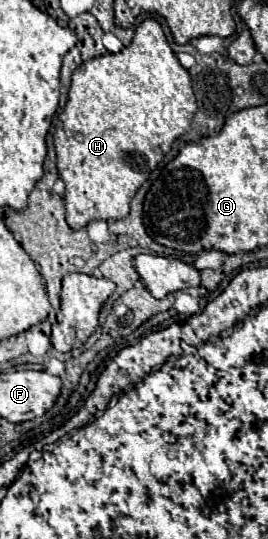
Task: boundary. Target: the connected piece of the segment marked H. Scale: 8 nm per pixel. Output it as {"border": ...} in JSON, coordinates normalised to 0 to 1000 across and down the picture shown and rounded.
{"border":[[[552,33],[500,63],[485,85],[440,100],[366,104],[291,122],[269,137],[269,160],[254,189],[209,226],[201,271],[209,312],[246,345],[246,412],[269,427],[313,423],[343,408],[448,408],[485,393],[485,371],[515,349],[552,334],[560,319],[590,308],[612,286],[634,282],[649,260],[709,241],[716,215],[731,208],[731,182],[701,130],[672,122],[604,48]]]}

